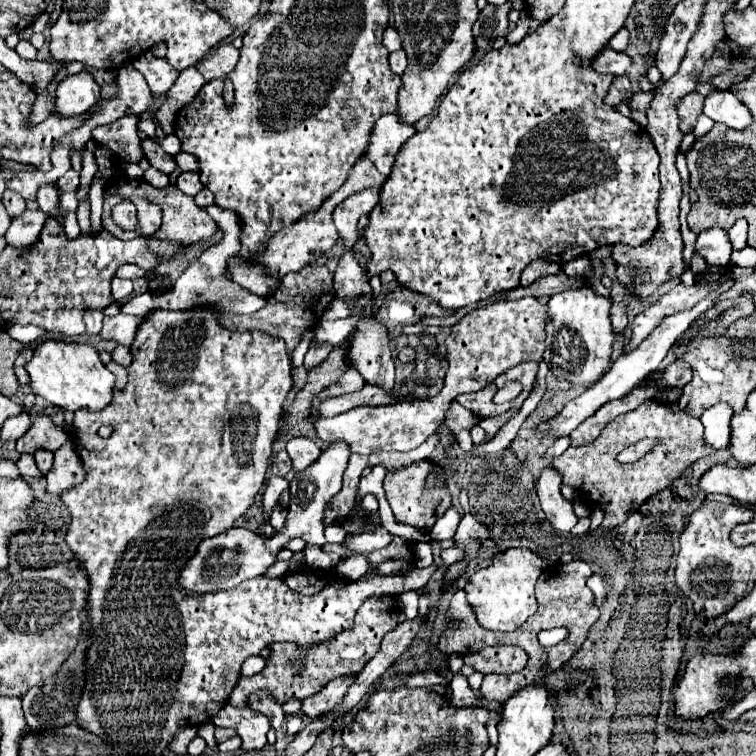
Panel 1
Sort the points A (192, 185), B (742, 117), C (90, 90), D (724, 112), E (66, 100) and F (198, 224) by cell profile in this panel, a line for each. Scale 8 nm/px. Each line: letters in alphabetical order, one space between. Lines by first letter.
A
B D
C E
F

